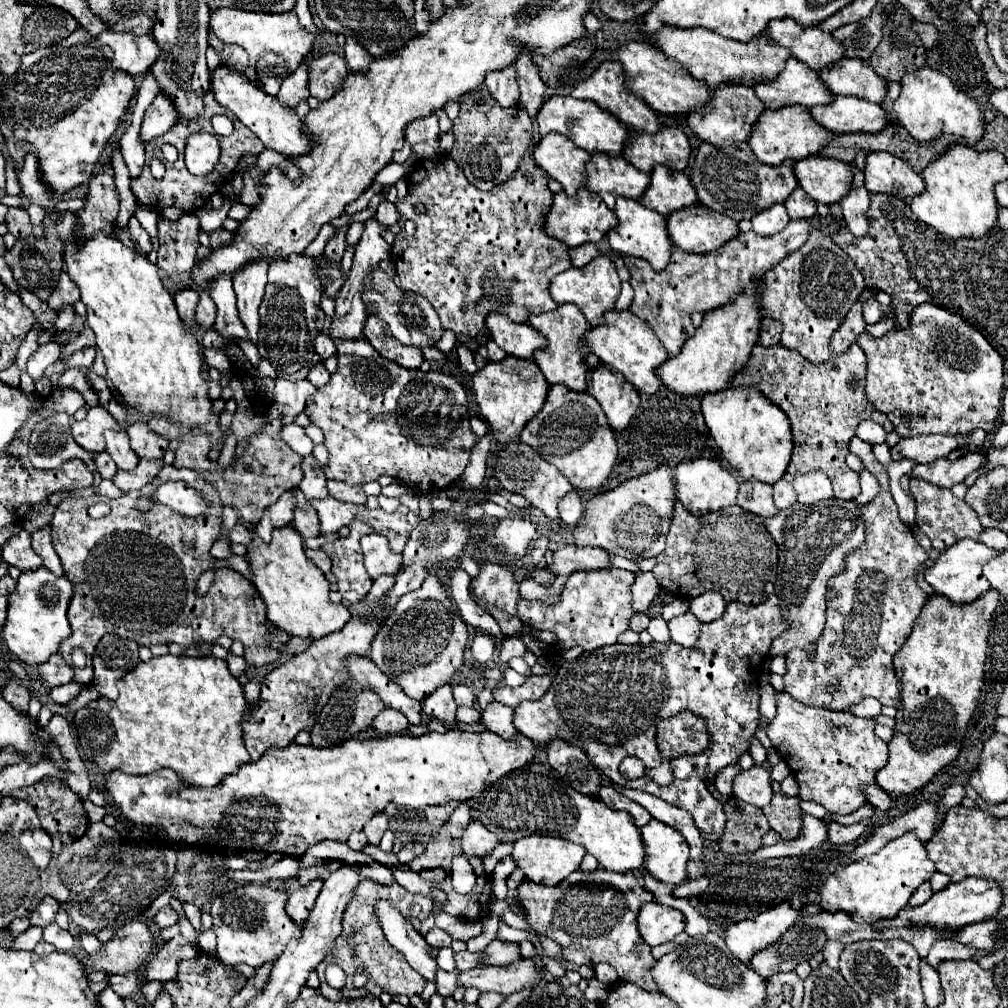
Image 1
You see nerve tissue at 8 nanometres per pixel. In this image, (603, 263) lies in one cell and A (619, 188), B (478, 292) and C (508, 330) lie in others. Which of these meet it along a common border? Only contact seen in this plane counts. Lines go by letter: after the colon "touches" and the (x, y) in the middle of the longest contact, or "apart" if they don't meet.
A: apart
B: touches (549, 285)
C: apart

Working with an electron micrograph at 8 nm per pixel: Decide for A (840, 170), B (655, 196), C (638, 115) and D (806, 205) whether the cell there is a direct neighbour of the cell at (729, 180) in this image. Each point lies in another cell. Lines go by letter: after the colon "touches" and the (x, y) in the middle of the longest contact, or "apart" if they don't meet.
A: touches (794, 174)
B: touches (694, 188)
C: apart
D: touches (790, 194)

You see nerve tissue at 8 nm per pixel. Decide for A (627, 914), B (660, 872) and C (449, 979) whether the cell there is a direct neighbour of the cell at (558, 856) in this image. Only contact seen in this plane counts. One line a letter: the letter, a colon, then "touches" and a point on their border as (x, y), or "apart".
A: touches (549, 884)
B: apart
C: apart

